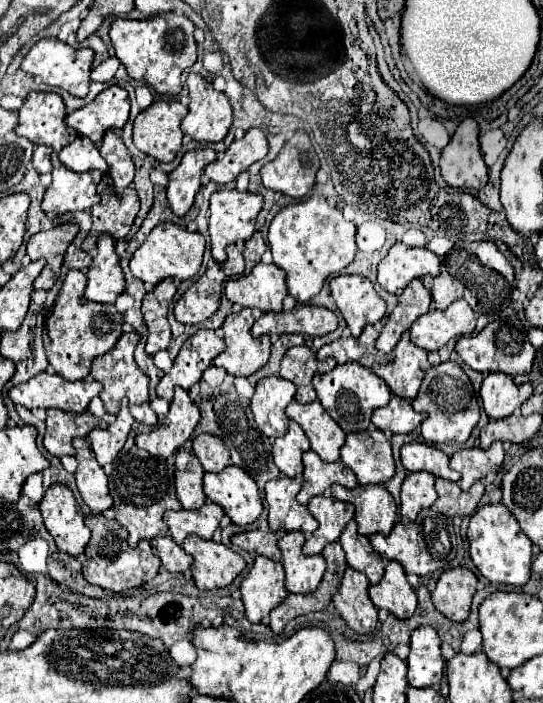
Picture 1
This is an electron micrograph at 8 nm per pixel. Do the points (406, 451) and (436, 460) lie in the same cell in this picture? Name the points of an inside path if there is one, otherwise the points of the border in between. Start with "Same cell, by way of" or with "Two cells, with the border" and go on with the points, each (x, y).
Same cell, by way of (427, 452)

